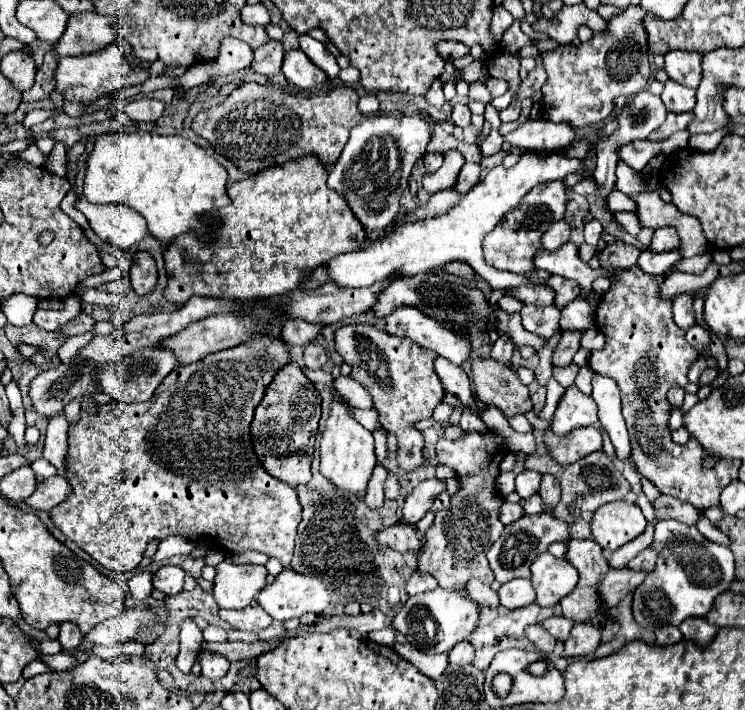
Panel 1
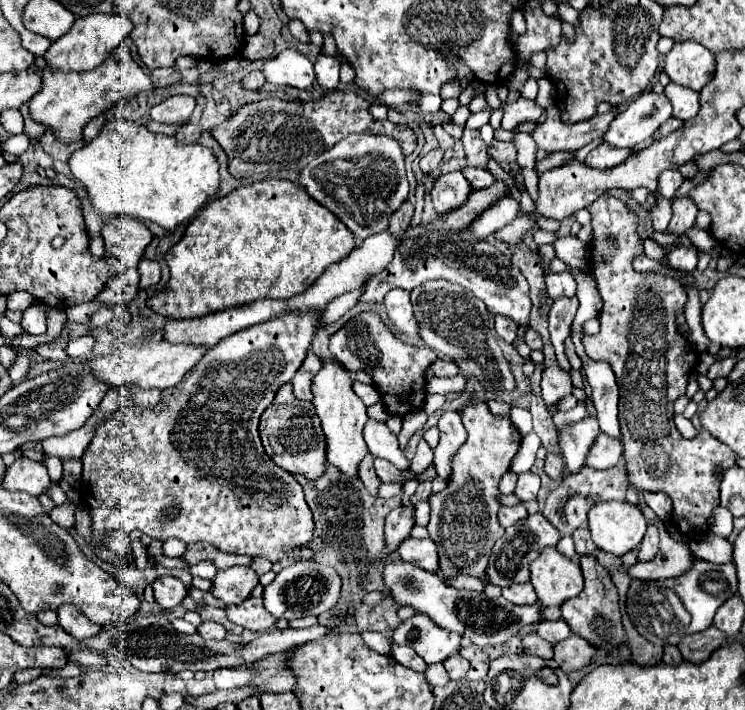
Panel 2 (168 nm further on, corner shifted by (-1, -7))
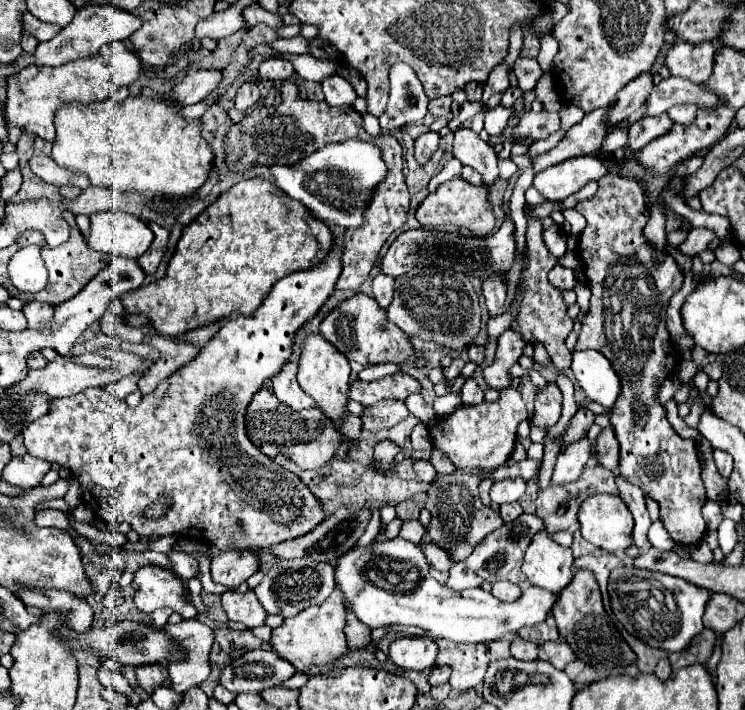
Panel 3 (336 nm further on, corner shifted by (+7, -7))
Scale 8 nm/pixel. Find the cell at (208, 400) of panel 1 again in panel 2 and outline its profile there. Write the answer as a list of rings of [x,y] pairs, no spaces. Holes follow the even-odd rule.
[[[288,311],[288,313],[282,313],[282,315],[274,317],[274,319],[268,319],[264,323],[246,327],[246,329],[242,329],[242,331],[230,335],[230,337],[224,337],[218,345],[214,345],[212,349],[208,349],[208,353],[198,361],[198,365],[188,375],[184,375],[184,379],[176,387],[162,389],[162,399],[160,399],[158,405],[148,407],[148,409],[140,409],[136,405],[118,407],[116,413],[108,415],[108,419],[104,419],[100,423],[100,429],[94,431],[94,439],[92,439],[90,447],[86,449],[86,453],[82,457],[84,471],[82,471],[82,489],[80,489],[82,499],[86,501],[86,505],[92,511],[94,541],[98,545],[104,545],[102,537],[110,535],[116,529],[122,529],[122,531],[136,531],[138,529],[138,531],[150,535],[152,539],[160,539],[160,541],[166,541],[170,538],[179,539],[180,541],[184,541],[184,543],[210,541],[212,545],[220,547],[222,551],[240,553],[240,555],[248,555],[248,553],[250,555],[262,555],[262,557],[268,557],[272,563],[276,563],[276,561],[286,559],[286,551],[288,549],[292,549],[296,545],[308,545],[312,541],[314,521],[312,521],[312,511],[310,511],[310,507],[308,507],[308,503],[304,499],[302,485],[294,479],[292,473],[288,473],[286,469],[280,469],[264,453],[264,447],[262,447],[262,441],[260,441],[260,435],[258,435],[258,419],[260,419],[262,411],[272,403],[276,391],[284,383],[292,381],[294,373],[302,365],[302,361],[304,361],[304,357],[308,353],[308,347],[310,347],[310,343],[314,339],[314,333],[318,331],[320,317],[322,317],[322,311],[304,311],[304,313],[302,311]],[[168,503],[178,503],[180,505],[178,519],[164,521],[162,509]]]

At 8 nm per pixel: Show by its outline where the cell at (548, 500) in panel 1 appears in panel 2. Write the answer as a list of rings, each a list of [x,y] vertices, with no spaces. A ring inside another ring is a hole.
[[[548,453],[544,469],[552,479],[560,479],[562,471],[564,471],[564,457],[560,453]]]

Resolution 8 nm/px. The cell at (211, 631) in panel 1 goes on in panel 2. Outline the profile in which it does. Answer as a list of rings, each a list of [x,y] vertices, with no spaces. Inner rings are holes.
[[[206,621],[206,623],[198,625],[198,627],[196,627],[196,633],[198,633],[202,639],[216,639],[216,641],[226,637],[226,629],[224,629],[220,623],[216,623],[216,621]]]

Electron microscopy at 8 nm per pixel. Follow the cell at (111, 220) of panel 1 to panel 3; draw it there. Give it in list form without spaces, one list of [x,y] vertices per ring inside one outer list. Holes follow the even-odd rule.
[[[100,211],[90,215],[90,221],[88,245],[100,253],[138,259],[154,239],[146,223],[124,211]]]

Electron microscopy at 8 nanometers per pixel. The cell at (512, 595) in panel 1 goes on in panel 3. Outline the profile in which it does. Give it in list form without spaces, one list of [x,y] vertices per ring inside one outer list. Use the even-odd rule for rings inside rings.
[[[498,581],[492,585],[492,595],[500,601],[516,601],[522,595],[522,589],[510,581]]]

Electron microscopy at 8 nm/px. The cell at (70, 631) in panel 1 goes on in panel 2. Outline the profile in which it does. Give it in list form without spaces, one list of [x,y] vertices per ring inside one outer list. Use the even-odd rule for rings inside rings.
[[[62,605],[58,607],[58,625],[64,627],[70,635],[76,635],[76,639],[86,639],[88,635],[96,635],[102,627],[92,623],[76,605]]]

